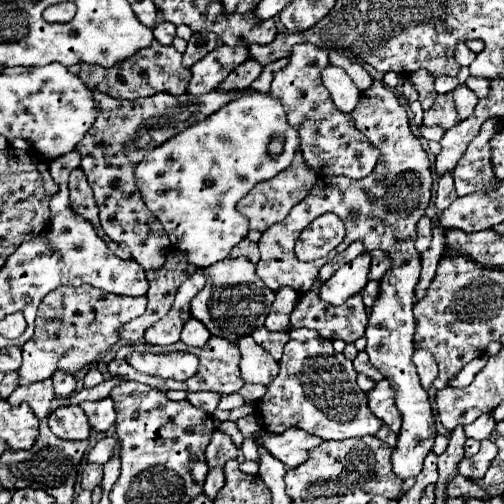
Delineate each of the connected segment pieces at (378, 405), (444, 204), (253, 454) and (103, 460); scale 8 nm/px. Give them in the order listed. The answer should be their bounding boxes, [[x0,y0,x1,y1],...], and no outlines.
[[368,378,402,432],[436,172,456,210],[241,438,258,461],[88,438,118,466]]

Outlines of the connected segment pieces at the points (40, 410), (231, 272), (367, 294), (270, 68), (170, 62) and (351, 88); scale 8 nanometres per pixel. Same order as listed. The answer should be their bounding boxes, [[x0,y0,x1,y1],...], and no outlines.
[[8,380,54,420],[192,256,274,342],[360,280,380,308],[252,58,288,92],[68,40,190,100],[322,66,360,112]]

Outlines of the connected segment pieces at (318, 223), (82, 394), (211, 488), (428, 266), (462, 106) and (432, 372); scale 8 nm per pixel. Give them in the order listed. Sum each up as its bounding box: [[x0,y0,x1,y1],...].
[[294,214,346,260],[68,376,124,404],[204,468,224,500],[416,226,444,300],[452,84,478,120],[412,350,438,390]]

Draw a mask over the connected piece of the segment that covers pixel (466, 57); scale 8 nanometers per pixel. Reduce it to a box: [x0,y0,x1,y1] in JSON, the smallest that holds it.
[454,42,476,66]

